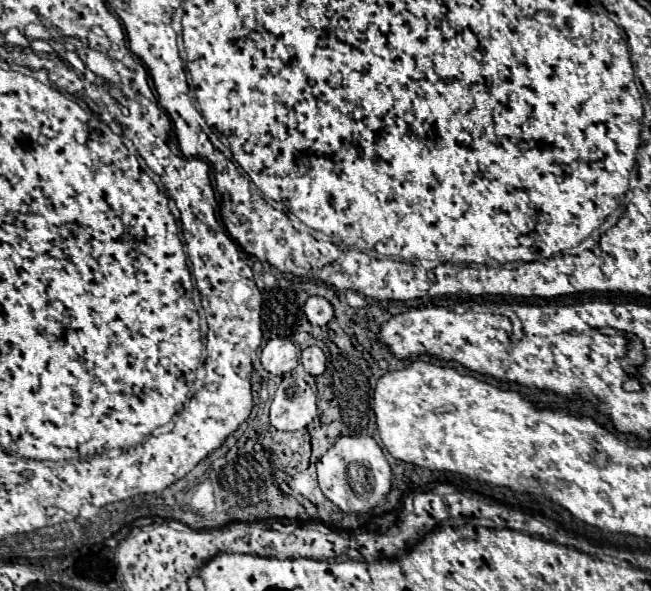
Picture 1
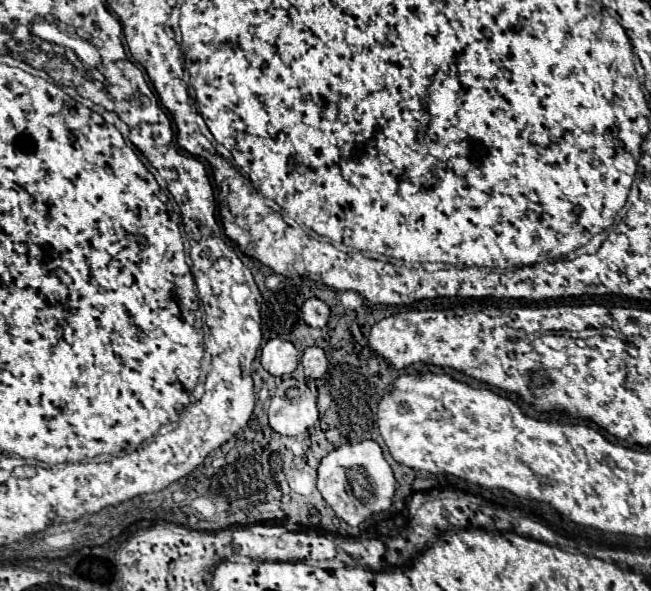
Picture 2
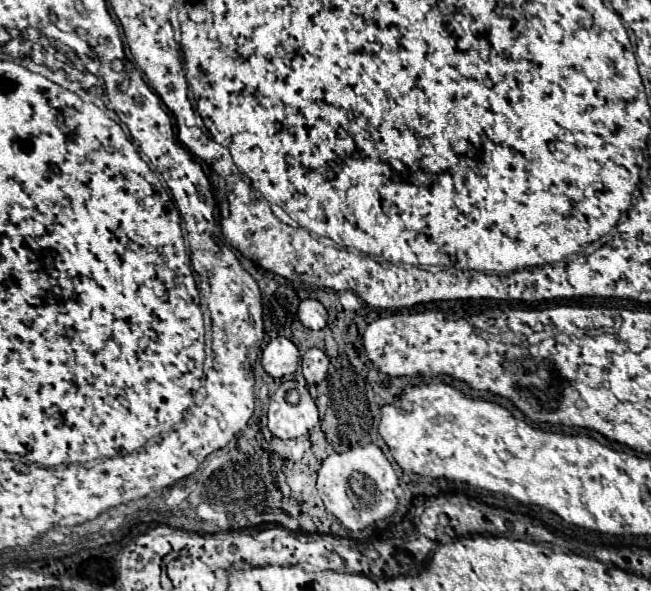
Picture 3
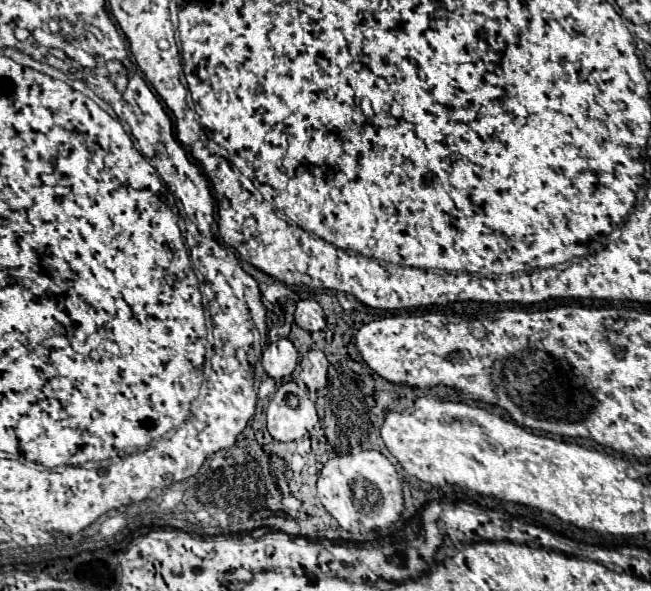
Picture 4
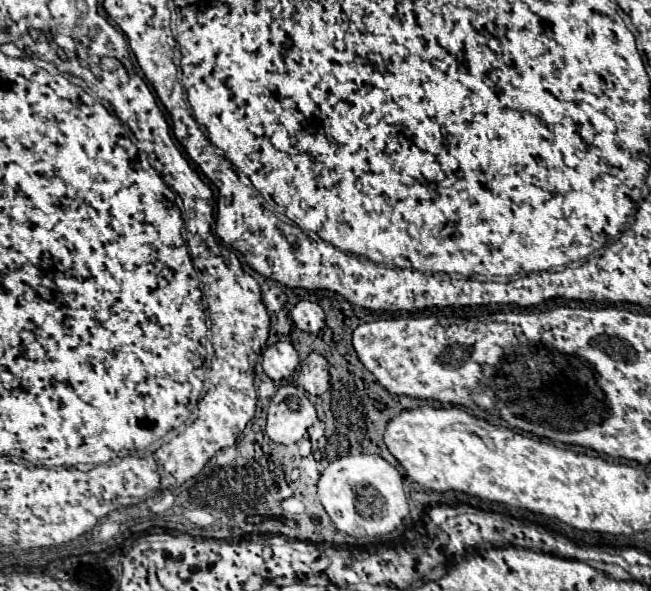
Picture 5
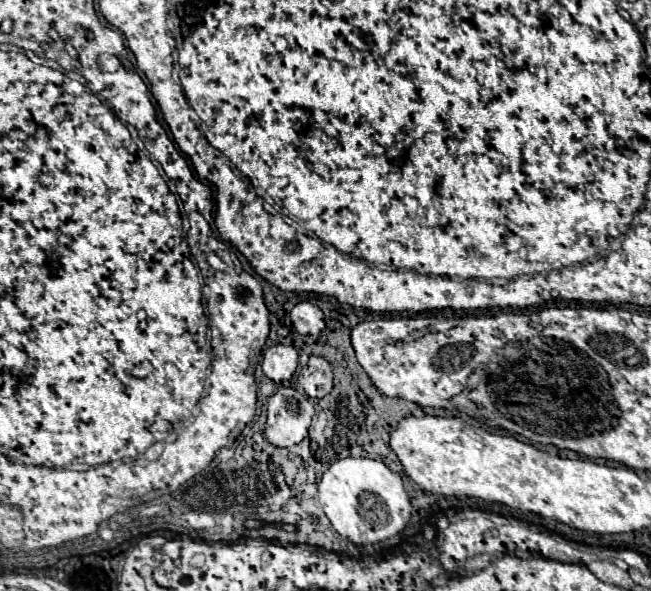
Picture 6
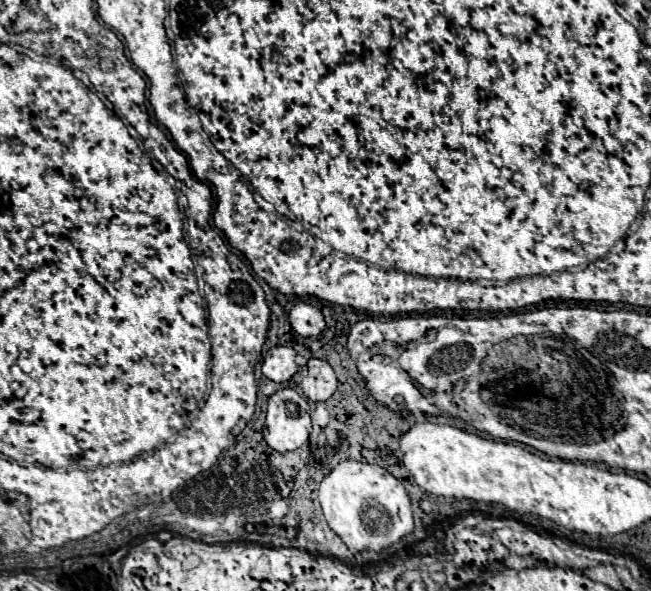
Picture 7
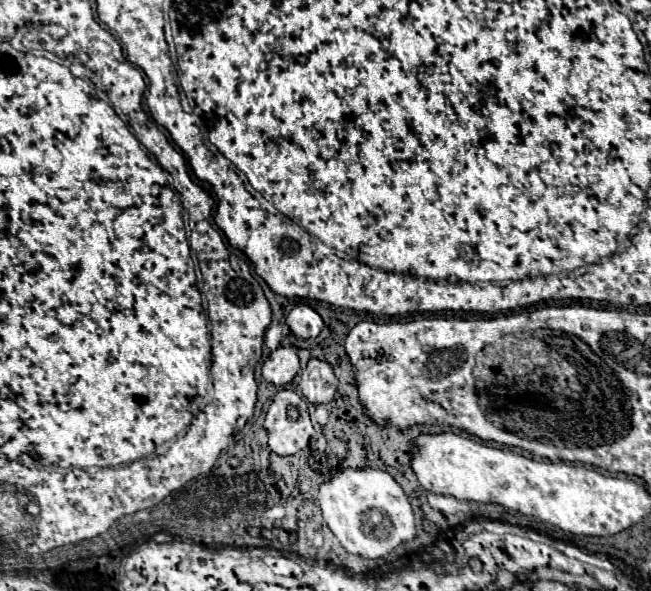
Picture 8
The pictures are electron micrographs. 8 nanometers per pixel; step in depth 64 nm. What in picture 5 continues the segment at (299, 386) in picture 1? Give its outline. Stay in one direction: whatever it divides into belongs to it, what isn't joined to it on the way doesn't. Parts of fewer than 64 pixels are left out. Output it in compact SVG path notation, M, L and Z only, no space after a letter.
M294 384L280 386L268 406L268 438L276 444L294 444L308 432L314 422L316 410L304 388Z

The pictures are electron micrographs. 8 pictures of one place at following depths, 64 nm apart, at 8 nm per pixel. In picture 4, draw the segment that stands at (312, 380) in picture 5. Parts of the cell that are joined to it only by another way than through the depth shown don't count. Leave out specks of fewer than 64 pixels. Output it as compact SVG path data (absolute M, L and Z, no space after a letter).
M310 350L302 362L302 372L300 372L300 378L304 380L304 384L310 388L310 390L320 390L326 386L326 374L328 374L328 360L326 360L326 354L322 350Z

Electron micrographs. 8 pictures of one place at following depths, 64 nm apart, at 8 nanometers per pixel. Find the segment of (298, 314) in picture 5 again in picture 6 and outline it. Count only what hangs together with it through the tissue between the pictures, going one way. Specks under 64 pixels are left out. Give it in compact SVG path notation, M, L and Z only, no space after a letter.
M298 302L290 312L290 320L300 334L320 334L324 330L324 314L310 302Z

